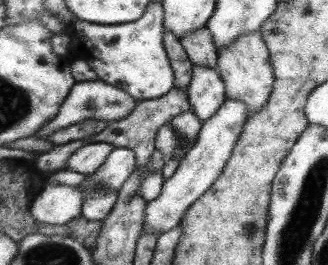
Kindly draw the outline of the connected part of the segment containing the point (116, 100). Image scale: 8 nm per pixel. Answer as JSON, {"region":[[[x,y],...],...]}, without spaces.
{"region":[[[97,79],[94,81],[78,82],[72,89],[70,96],[65,100],[61,106],[61,111],[54,121],[46,124],[41,130],[38,130],[35,136],[42,139],[48,138],[50,134],[58,130],[79,124],[88,118],[104,120],[107,122],[121,120],[125,118],[137,108],[138,101],[125,90],[113,86],[108,82]]]}

